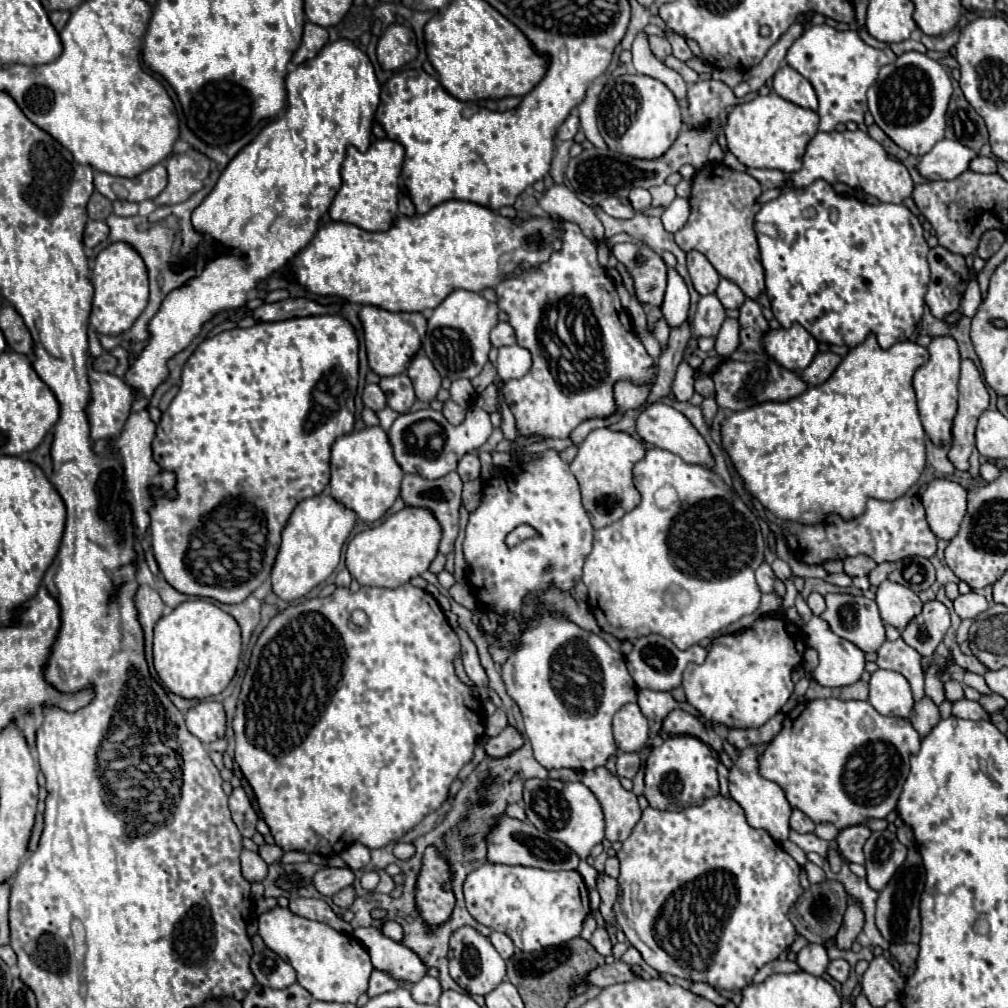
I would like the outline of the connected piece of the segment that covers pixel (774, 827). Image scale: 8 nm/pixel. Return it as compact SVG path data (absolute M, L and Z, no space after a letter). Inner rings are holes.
M750 744L748 748L736 750L738 758L730 768L728 788L730 788L730 796L744 808L748 824L754 826L754 828L768 830L770 836L776 842L782 844L782 842L788 840L788 832L790 832L788 820L790 820L790 814L792 814L792 806L788 804L784 790L776 782L762 778L760 772L758 772L758 756L764 752L764 748L766 748L766 744Z

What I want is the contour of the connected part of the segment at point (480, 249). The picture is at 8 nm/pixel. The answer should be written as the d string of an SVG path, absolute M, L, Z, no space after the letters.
M448 200L426 214L410 218L398 216L384 232L368 232L354 224L334 220L328 224L322 222L308 246L288 262L282 276L298 282L306 292L318 296L338 296L350 304L372 304L390 312L422 312L426 308L436 308L436 304L440 304L440 300L456 288L472 292L494 288L500 280L518 274L522 264L536 266L546 262L554 250L560 250L560 246L562 240L556 218L540 216L516 224L490 208L462 200Z

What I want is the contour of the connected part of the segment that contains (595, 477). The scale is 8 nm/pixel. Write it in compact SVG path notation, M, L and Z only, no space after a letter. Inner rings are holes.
M596 428L580 444L574 462L570 464L572 474L576 476L582 492L582 504L590 516L590 522L596 530L614 524L624 514L628 514L636 504L640 504L640 494L632 482L632 466L642 460L646 454L642 442L628 432Z

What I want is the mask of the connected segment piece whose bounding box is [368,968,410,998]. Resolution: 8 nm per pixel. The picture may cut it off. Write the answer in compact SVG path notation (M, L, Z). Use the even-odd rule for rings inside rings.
M372 970L372 976L370 976L370 986L368 986L368 996L380 996L384 992L390 992L390 990L396 990L396 988L410 988L408 982L404 980L396 980L394 976L388 976L388 972L380 972L380 970Z

